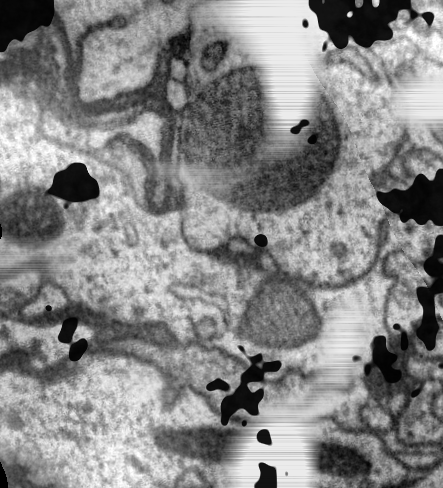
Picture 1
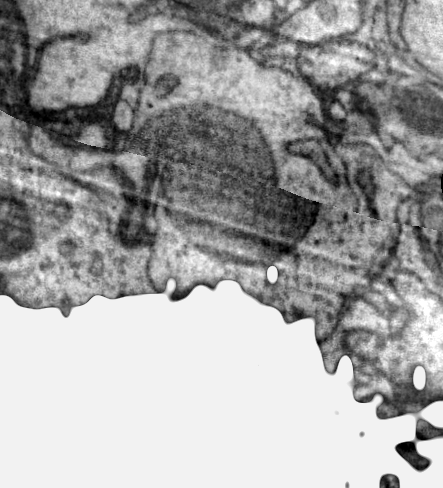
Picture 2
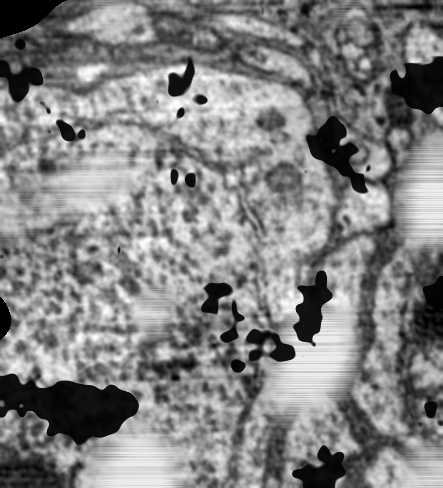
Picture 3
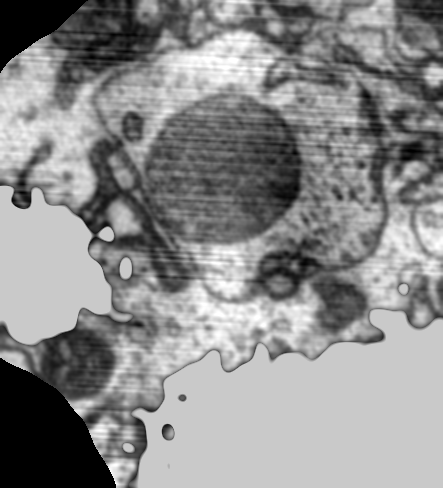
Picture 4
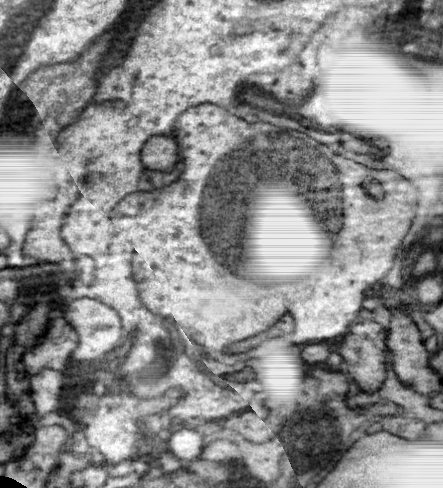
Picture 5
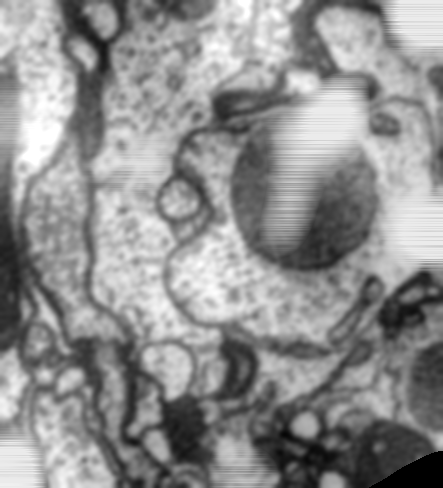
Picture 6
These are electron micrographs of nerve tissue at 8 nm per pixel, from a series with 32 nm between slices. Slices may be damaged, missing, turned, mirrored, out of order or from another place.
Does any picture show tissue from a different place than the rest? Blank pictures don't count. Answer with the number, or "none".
3

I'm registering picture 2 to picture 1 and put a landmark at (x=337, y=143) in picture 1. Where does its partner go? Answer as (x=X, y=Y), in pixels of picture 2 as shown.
(x=316, y=209)

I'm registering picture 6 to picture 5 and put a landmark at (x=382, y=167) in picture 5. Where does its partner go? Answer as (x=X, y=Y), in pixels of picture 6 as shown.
(x=380, y=103)

